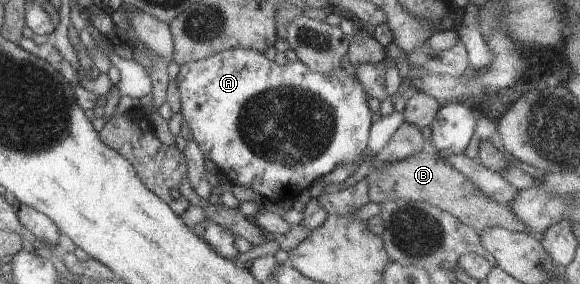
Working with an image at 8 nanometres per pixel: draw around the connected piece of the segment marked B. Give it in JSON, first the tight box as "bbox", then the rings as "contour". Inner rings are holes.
{"bbox":[365,148,529,234],"contour":[[[427,148],[418,154],[411,154],[408,158],[382,163],[373,170],[370,168],[365,179],[367,186],[370,186],[370,192],[367,193],[370,194],[369,200],[372,202],[380,204],[396,199],[424,201],[451,214],[476,232],[488,227],[502,227],[509,231],[526,234],[529,232],[529,229],[526,229],[514,216],[507,204],[498,204],[482,194],[459,170],[456,170],[438,153]]]}

